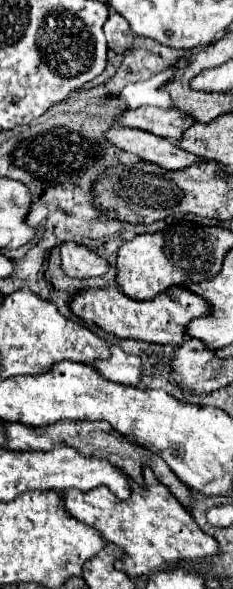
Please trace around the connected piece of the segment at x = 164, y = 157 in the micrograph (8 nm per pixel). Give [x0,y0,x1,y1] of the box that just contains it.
[105,127,203,171]

